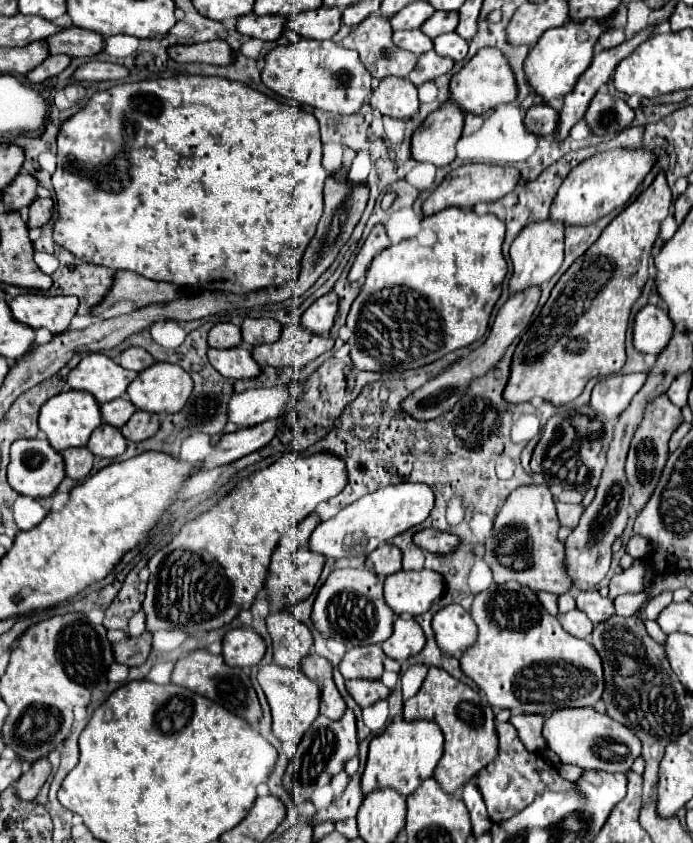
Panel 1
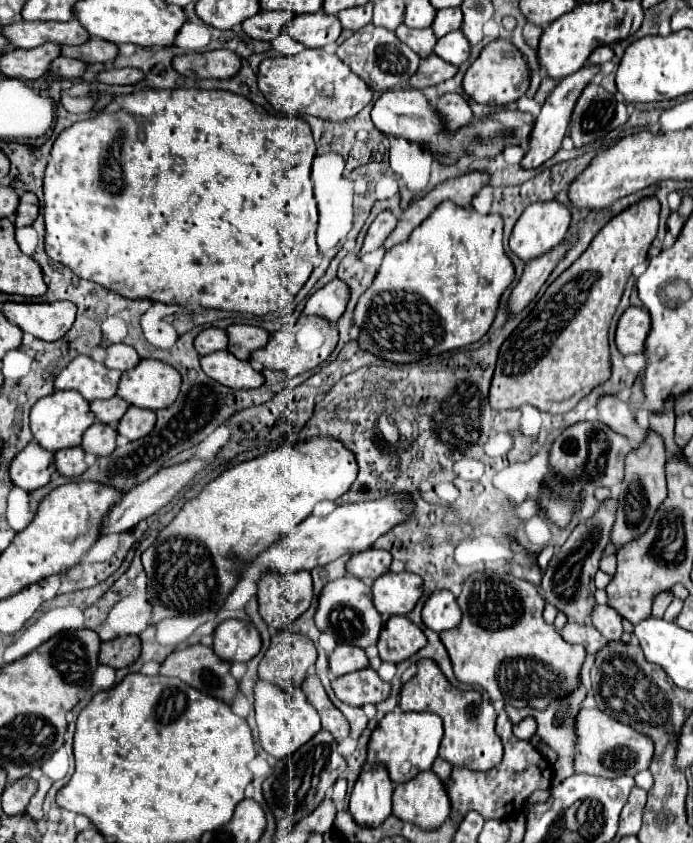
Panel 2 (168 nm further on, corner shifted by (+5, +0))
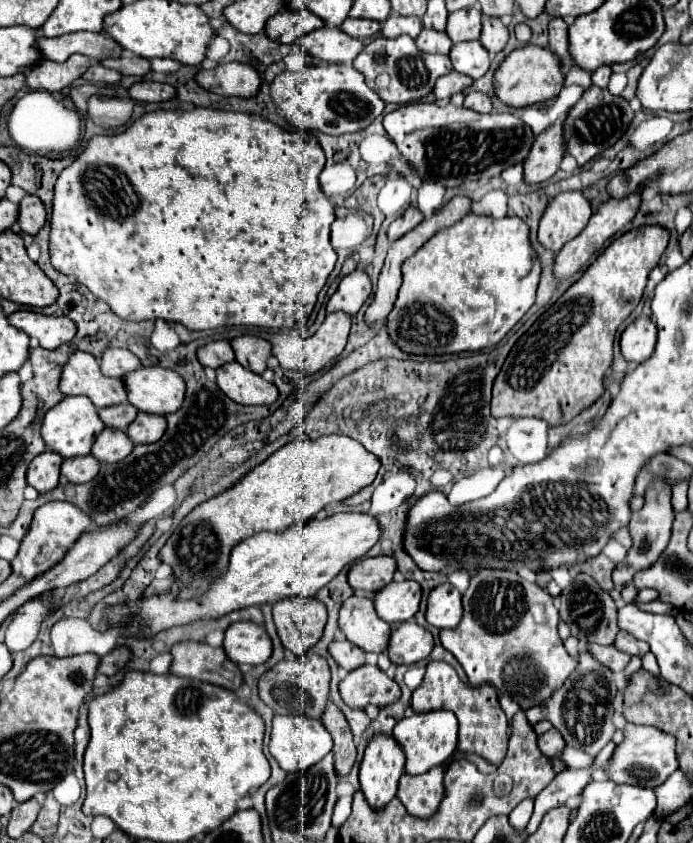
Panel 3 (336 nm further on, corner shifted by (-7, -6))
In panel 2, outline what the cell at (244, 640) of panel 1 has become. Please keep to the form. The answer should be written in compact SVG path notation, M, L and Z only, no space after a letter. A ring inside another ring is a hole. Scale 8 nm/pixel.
M226 619L214 631L214 651L226 661L250 661L262 647L258 629L240 619Z

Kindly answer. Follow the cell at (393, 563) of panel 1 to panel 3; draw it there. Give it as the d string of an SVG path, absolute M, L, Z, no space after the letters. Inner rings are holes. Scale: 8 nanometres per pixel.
M378 555L378 557L364 557L362 561L354 563L348 571L348 583L354 589L362 591L380 591L384 585L388 585L394 577L396 571L396 561L394 557L388 555Z

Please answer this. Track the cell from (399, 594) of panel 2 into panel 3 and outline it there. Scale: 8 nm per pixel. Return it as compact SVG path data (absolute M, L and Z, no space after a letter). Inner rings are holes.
M392 581L374 595L376 613L388 623L402 623L416 615L422 601L422 587L416 581Z

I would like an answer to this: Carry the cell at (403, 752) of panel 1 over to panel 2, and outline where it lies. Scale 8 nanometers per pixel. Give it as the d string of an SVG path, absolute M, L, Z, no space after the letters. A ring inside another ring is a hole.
M392 711L384 715L384 719L378 723L378 727L372 733L368 745L368 763L386 763L390 771L390 779L394 783L410 781L412 777L416 777L416 773L432 767L438 755L442 733L444 733L442 719L434 713Z

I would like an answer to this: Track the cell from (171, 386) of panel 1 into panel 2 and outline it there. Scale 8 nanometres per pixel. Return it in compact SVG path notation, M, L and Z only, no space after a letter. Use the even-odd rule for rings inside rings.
M142 359L134 369L122 375L116 395L128 405L158 411L170 407L178 393L180 375L174 367L156 359Z

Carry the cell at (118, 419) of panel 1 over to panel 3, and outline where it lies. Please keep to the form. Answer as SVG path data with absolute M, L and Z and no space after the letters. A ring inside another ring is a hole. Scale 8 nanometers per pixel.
M124 401L120 405L112 405L112 407L100 409L98 415L100 415L100 419L104 421L106 427L126 429L130 425L130 421L134 421L134 417L138 415L138 409L134 409L134 405Z

